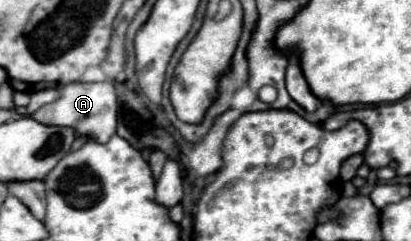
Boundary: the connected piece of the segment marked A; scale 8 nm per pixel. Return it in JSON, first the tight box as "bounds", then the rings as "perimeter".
{"bounds":[31,81,117,143],"perimeter":[[[97,81],[97,83],[69,83],[61,89],[61,97],[49,105],[37,109],[31,117],[43,125],[53,127],[71,127],[75,129],[77,137],[87,137],[95,143],[107,143],[115,135],[117,127],[117,93],[111,81]]]}

